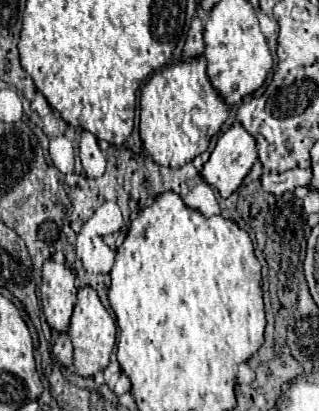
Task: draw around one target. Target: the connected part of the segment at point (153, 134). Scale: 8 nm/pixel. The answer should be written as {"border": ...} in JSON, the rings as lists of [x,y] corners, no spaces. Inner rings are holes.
{"border":[[[204,57],[160,69],[148,79],[148,83],[140,91],[140,139],[148,155],[162,167],[182,167],[190,163],[196,155],[206,151],[210,137],[220,131],[226,119],[228,119],[228,105],[212,89],[206,75]],[[192,109],[200,111],[200,123],[208,127],[206,137],[202,137],[198,143],[190,143],[190,139],[180,129],[186,111]]]}

